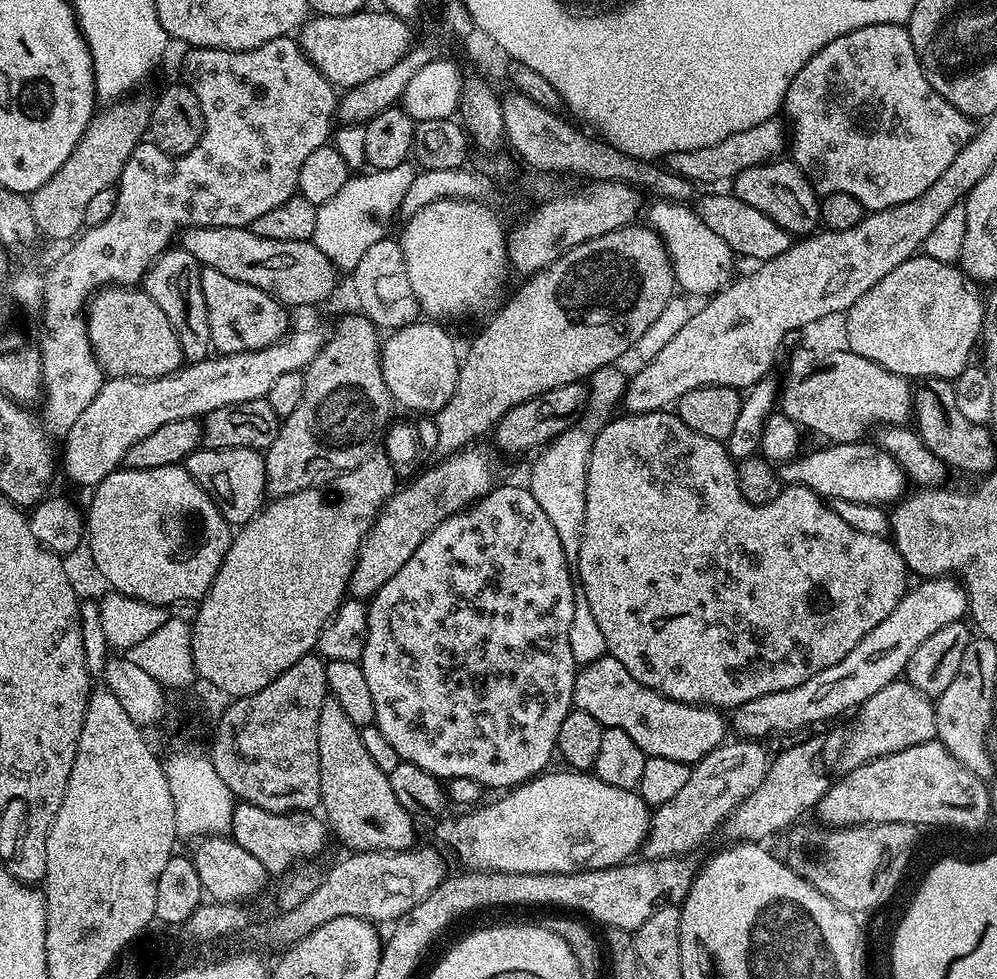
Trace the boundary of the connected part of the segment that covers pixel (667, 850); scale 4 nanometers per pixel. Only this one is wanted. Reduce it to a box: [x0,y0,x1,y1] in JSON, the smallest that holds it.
[646,738,770,860]

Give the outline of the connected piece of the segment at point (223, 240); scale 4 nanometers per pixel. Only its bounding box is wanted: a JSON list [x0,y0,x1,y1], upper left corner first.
[178,226,337,309]

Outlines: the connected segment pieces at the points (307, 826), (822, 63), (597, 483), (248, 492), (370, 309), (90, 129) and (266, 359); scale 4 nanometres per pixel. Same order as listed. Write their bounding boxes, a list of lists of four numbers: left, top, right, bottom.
[[232,802,326,874],[782,24,977,213],[574,410,910,710],[183,446,266,526],[352,236,421,332],[31,94,153,242],[64,328,326,490]]

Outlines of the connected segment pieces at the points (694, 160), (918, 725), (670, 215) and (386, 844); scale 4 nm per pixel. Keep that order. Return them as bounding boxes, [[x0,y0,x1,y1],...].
[[666,118,786,186],[832,678,936,773],[646,199,734,298],[318,699,416,852]]

